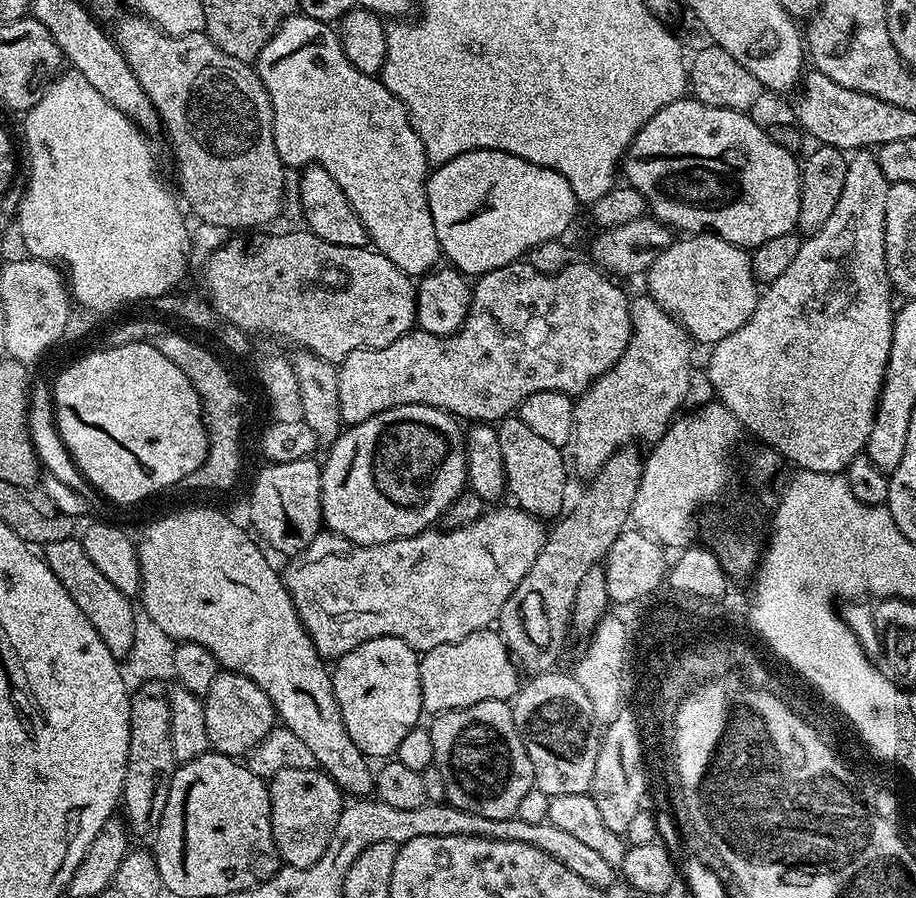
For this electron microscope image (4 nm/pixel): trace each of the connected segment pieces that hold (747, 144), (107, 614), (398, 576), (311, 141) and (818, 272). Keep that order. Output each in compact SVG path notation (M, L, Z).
M695 98L675 100L642 126L624 153L622 176L628 179L627 187L644 196L653 217L680 234L713 232L726 242L751 250L793 231L798 222L801 165L793 153L782 150L750 117L748 112L706 106Z
M79 539L63 540L62 542L50 542L43 545L42 555L45 562L54 570L54 578L62 582L62 586L74 598L78 610L86 614L88 621L98 630L102 642L117 658L124 658L131 650L131 644L135 638L134 628L134 604L118 586L113 586L107 578L102 575L102 570L90 562L90 554L86 554L83 543Z
M504 506L493 507L496 508L493 512L492 509L485 511L483 516L479 516L478 519L470 522L465 528L450 528L439 530L440 532L429 530L420 532L417 536L407 536L401 540L391 540L374 546L352 544L338 534L327 530L320 531L314 538L314 542L310 542L310 546L306 546L304 553L291 561L292 569L288 573L285 571L282 576L284 585L288 588L294 606L298 610L300 620L304 623L304 629L307 630L308 637L312 639L320 655L325 658L339 658L346 655L350 650L354 650L354 646L383 636L398 638L402 642L409 644L418 654L423 654L434 650L434 646L458 642L478 630L495 625L499 621L502 606L506 606L506 602L510 598L510 594L514 594L518 582L522 582L522 578L526 578L530 566L534 566L534 562L538 558L546 539L546 528L539 516L531 516L519 506L511 506L512 508L500 507Z
M293 14L280 23L280 29L272 35L270 42L266 42L266 46L258 54L258 58L254 61L254 67L260 75L262 86L266 86L266 94L270 94L272 113L274 114L274 150L278 150L280 161L289 169L296 168L295 170L303 169L309 164L321 164L330 174L330 178L334 178L334 182L338 182L338 186L342 186L342 194L346 194L346 198L350 198L350 206L354 206L362 226L367 230L371 247L386 258L390 258L390 262L394 262L394 266L398 266L398 270L402 270L413 278L423 278L433 271L441 263L442 253L438 234L434 230L434 218L428 209L430 165L426 158L426 150L422 146L422 138L418 138L408 117L408 111L404 109L404 103L394 94L390 94L390 90L386 90L383 80L362 74L362 70L358 70L358 66L354 66L354 62L350 62L350 58L346 58L346 50L342 50L342 42L337 29L331 23L315 20L303 14Z
M856 150L847 157L846 182L842 185L842 195L839 196L838 206L834 214L826 218L826 226L818 230L816 236L807 237L801 243L798 255L789 268L773 282L767 285L760 293L760 301L756 304L754 314L750 314L748 321L734 334L722 338L717 344L711 345L712 357L706 364L706 371L710 382L713 384L715 399L728 407L728 411L736 417L741 425L744 424L758 436L765 445L771 446L792 464L797 464L797 469L806 472L839 472L843 473L854 462L854 458L867 449L870 430L874 426L876 408L880 402L880 391L884 385L886 366L890 358L892 345L892 322L894 307L892 296L894 289L888 283L888 267L884 253L884 231L886 230L886 194L889 182L886 174L882 174L882 166L878 162L876 152L872 150Z

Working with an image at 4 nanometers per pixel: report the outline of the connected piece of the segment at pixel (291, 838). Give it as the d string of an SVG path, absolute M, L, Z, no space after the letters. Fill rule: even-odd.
M319 767L310 770L278 770L267 781L272 811L272 833L280 859L287 867L314 866L330 846L334 825L346 800L342 789Z

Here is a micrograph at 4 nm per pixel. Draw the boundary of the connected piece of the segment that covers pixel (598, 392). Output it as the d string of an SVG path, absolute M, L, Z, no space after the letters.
M651 295L631 301L632 337L618 362L604 376L592 382L574 400L576 426L571 441L576 459L574 472L591 478L620 448L645 440L648 446L663 438L674 417L685 407L684 399L694 371L694 341L676 317L670 315Z

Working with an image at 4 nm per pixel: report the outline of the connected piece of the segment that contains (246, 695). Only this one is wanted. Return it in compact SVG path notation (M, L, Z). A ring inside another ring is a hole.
M217 671L203 701L208 743L215 751L227 756L247 757L278 724L276 707L270 702L266 690L237 672Z

